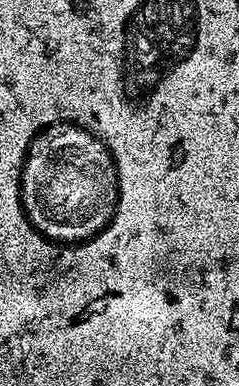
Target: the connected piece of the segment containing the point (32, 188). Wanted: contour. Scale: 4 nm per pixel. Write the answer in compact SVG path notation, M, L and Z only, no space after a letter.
M73 124L55 126L54 129L39 132L35 138L31 160L27 163L27 180L23 184L23 192L27 192L25 208L30 208L31 216L35 216L35 223L39 224L40 229L47 228L47 233L52 233L60 241L72 242L95 231L112 213L117 181L119 175L116 174L115 160L97 137Z

